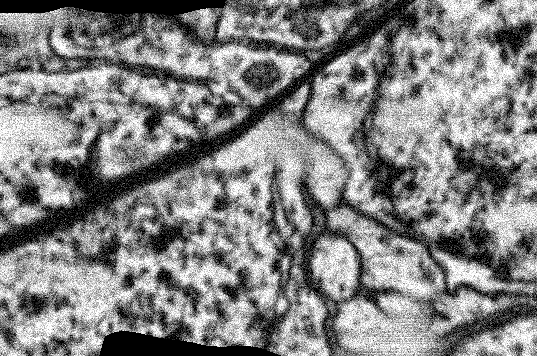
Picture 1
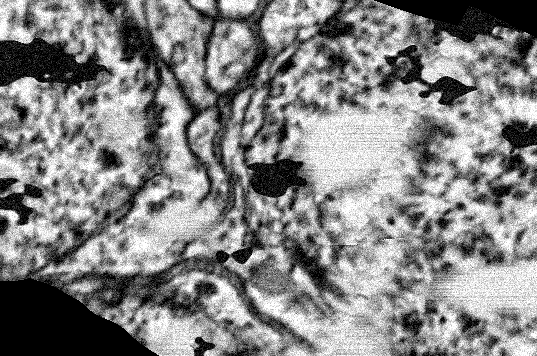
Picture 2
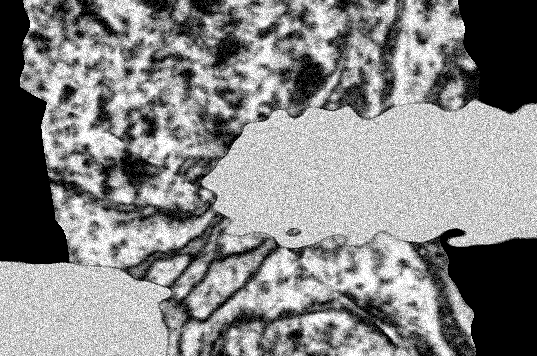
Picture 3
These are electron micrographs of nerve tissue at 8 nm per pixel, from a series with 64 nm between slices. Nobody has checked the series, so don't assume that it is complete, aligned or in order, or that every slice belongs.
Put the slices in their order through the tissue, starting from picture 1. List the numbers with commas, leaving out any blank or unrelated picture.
1, 2, 3

